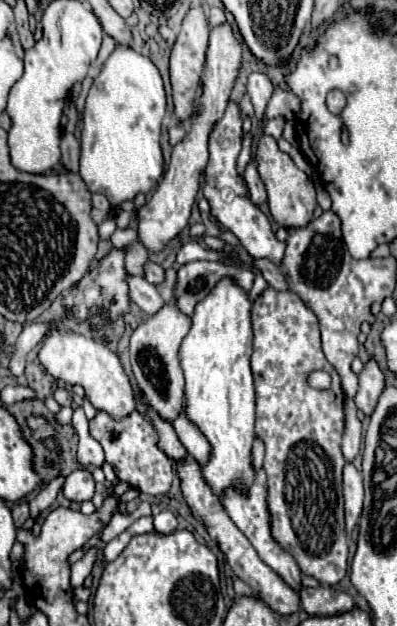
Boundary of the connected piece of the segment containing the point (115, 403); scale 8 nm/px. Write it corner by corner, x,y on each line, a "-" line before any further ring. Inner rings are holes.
53,331
39,351
39,361
57,381
81,385
91,405
99,411
105,411
113,419
123,419
135,411
135,393
129,375
125,373
119,355
107,345
73,331

